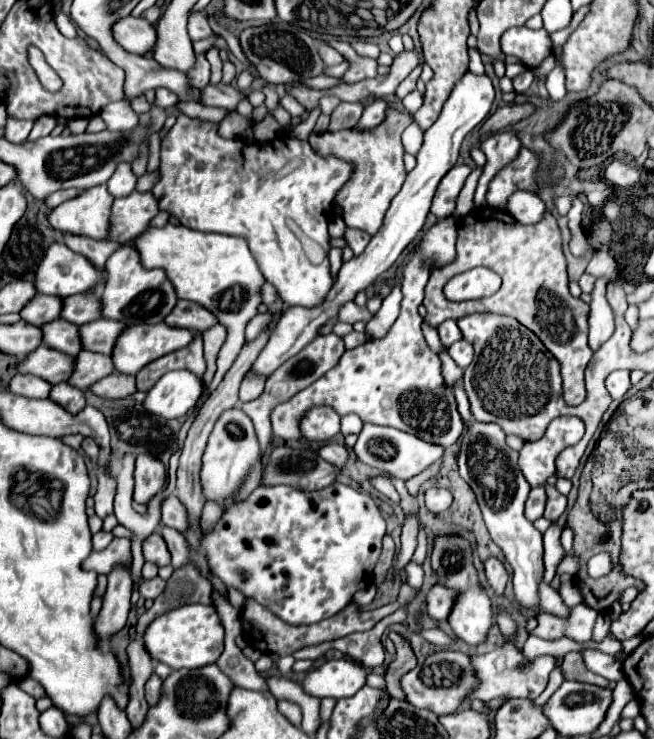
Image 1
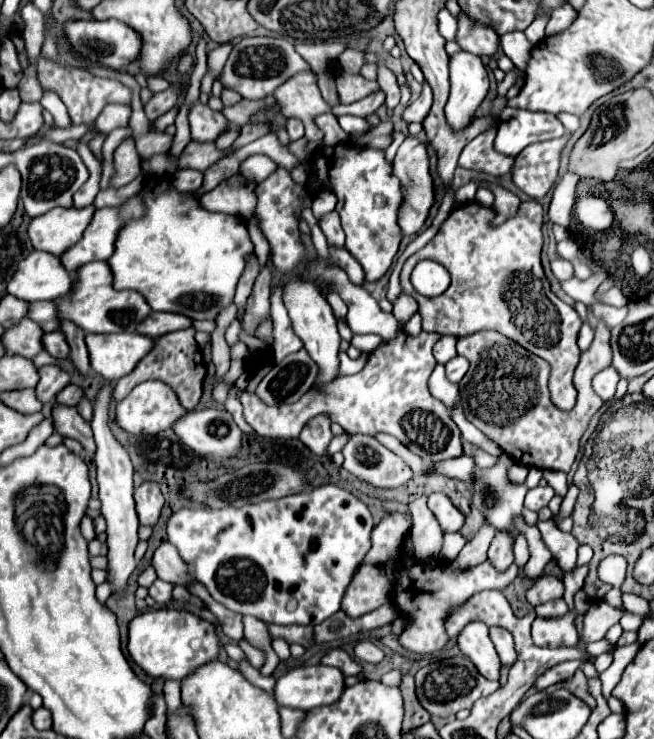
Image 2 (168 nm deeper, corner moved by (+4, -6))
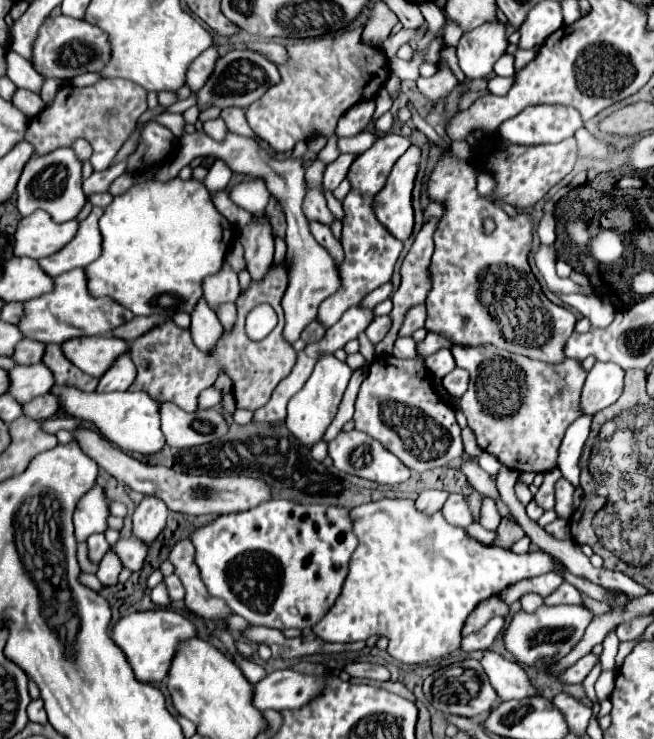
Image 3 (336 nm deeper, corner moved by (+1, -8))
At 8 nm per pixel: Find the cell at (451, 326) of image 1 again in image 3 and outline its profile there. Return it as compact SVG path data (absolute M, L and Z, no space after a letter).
M438 350L426 358L426 372L430 372L430 376L436 380L442 380L454 368L456 368L456 364L448 350Z

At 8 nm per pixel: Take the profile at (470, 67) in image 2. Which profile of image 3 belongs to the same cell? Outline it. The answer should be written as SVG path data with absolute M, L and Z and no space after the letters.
M494 20L466 32L458 42L456 54L466 78L484 78L506 48L506 24Z

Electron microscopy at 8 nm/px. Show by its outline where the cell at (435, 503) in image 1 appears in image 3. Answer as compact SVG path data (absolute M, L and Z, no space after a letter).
M450 494L450 498L446 500L442 512L444 512L446 520L450 520L450 524L458 524L462 528L466 528L474 522L470 506L468 506L468 502L462 494Z

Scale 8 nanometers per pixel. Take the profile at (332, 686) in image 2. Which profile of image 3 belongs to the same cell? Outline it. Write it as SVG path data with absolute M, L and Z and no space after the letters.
M278 670L268 676L264 676L260 682L256 682L252 704L258 710L294 710L302 708L306 702L310 702L318 690L322 690L324 680L320 676L306 676L298 674L294 670Z

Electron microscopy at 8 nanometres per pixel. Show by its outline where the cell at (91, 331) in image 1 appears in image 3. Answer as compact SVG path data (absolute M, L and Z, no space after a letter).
M20 340L12 352L12 360L16 364L24 364L24 366L30 366L30 364L38 364L42 362L42 342L36 342L36 340Z

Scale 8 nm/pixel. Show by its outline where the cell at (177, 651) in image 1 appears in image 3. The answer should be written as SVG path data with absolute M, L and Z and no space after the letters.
M148 610L148 612L134 612L130 616L124 616L116 622L112 628L112 640L122 648L134 676L140 682L162 682L166 678L166 672L170 670L170 660L174 658L174 652L178 648L178 642L194 638L196 628L190 620L186 620L182 614L174 610Z

